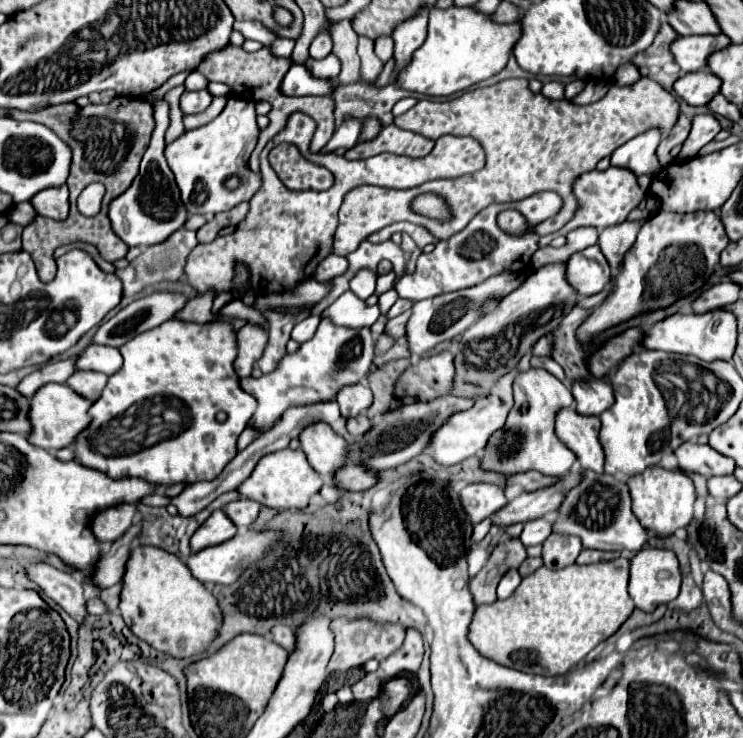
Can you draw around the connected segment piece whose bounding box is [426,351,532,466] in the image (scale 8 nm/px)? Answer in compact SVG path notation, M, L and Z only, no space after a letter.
M529 351L510 374L506 374L504 378L500 378L498 384L494 384L494 386L490 388L490 394L488 394L486 398L480 398L480 402L476 402L476 404L474 404L472 408L468 408L468 410L462 410L462 412L452 414L452 416L432 434L432 440L430 440L428 448L426 448L426 454L432 456L434 462L438 462L440 466L454 466L454 464L458 464L458 462L462 462L462 460L478 454L478 452L486 446L486 442L488 442L488 438L492 436L492 432L496 432L496 430L500 430L500 428L504 426L506 416L508 416L508 412L510 412L512 404L514 404L514 402L512 402L512 380L516 380L516 376L518 376L520 372L526 372L531 367L531 357L532 353Z

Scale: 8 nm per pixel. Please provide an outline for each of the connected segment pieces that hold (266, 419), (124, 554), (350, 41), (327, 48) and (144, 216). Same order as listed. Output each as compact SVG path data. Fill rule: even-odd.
M322 320L316 334L304 342L294 354L280 358L280 364L274 372L264 374L262 378L242 378L240 386L244 392L256 398L258 408L248 422L250 428L258 432L272 430L280 416L294 406L316 404L316 400L336 400L336 392L348 384L364 382L374 360L374 338L368 328L352 330L334 326L330 320Z
M130 528L120 540L116 540L116 544L108 548L108 552L104 552L100 562L96 564L96 572L92 580L96 582L96 586L110 588L122 580L134 542L136 542L136 528Z
M340 20L340 24L332 24L332 40L334 40L334 52L336 56L340 56L340 62L342 62L342 72L338 76L338 82L340 84L360 82L358 80L360 58L356 54L358 34L354 32L352 22Z
M322 32L320 36L314 38L312 46L310 46L310 56L316 58L316 60L322 60L326 58L330 52L332 52L333 43L330 40L330 36L326 32Z
M160 100L154 108L156 114L156 128L150 140L150 146L144 154L144 158L152 158L152 162L142 162L140 174L132 182L132 186L118 196L110 204L110 220L114 232L128 244L128 246L152 246L160 244L160 240L166 240L176 232L176 228L182 228L188 220L188 212L180 200L180 190L174 182L174 174L164 158L164 132L168 128L168 104Z

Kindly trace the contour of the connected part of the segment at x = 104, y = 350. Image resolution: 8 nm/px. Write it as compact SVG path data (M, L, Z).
M92 344L78 356L74 370L96 370L112 376L120 366L122 366L122 356L118 348Z

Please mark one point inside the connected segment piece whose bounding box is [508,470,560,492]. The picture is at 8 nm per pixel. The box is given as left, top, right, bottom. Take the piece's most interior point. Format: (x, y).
(530, 481)

